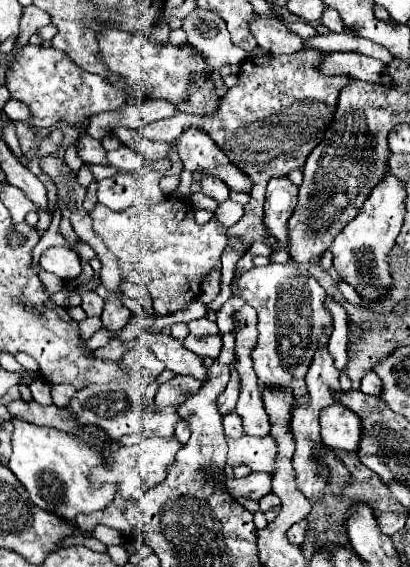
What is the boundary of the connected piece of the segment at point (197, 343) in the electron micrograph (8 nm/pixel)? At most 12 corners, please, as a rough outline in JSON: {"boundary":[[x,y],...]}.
{"boundary":[[221,335],[193,337],[183,341],[185,349],[199,357],[215,359],[221,351]]}

